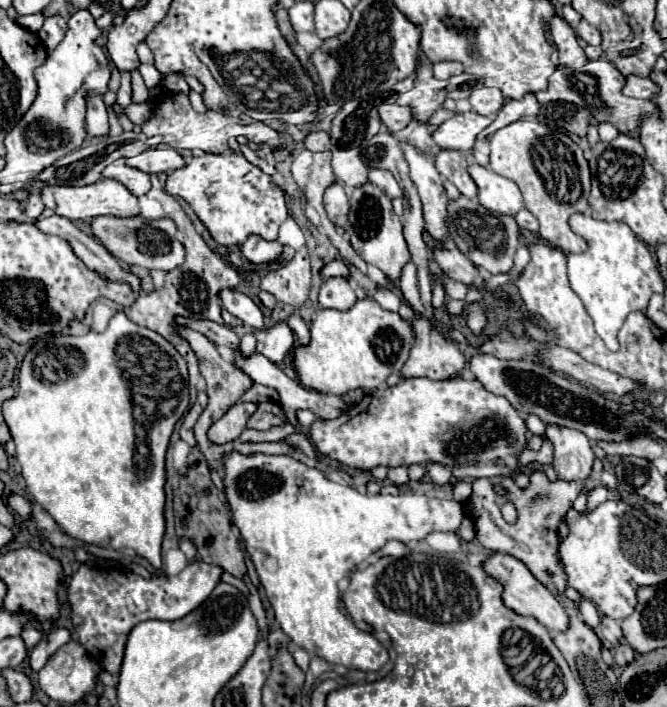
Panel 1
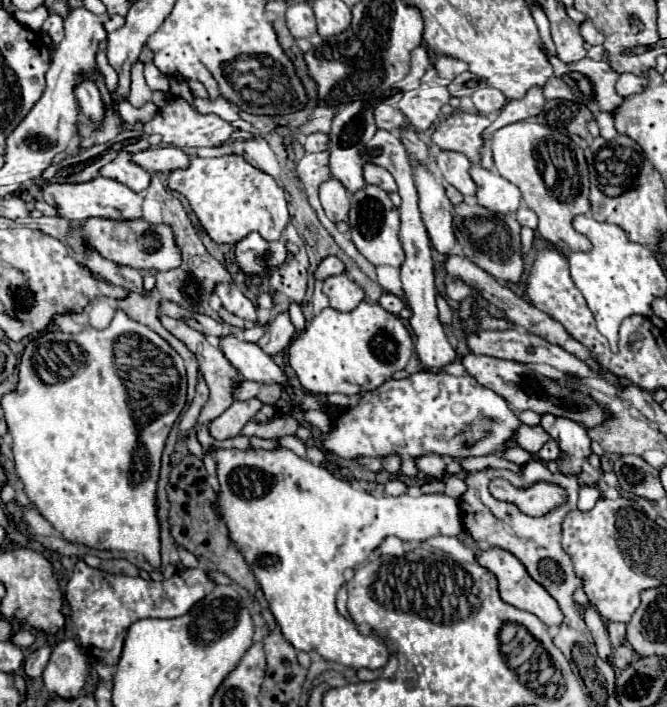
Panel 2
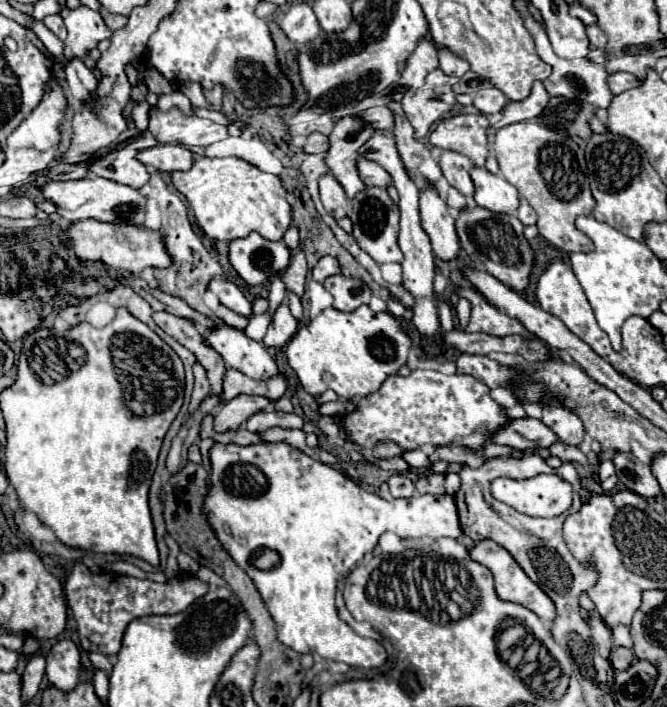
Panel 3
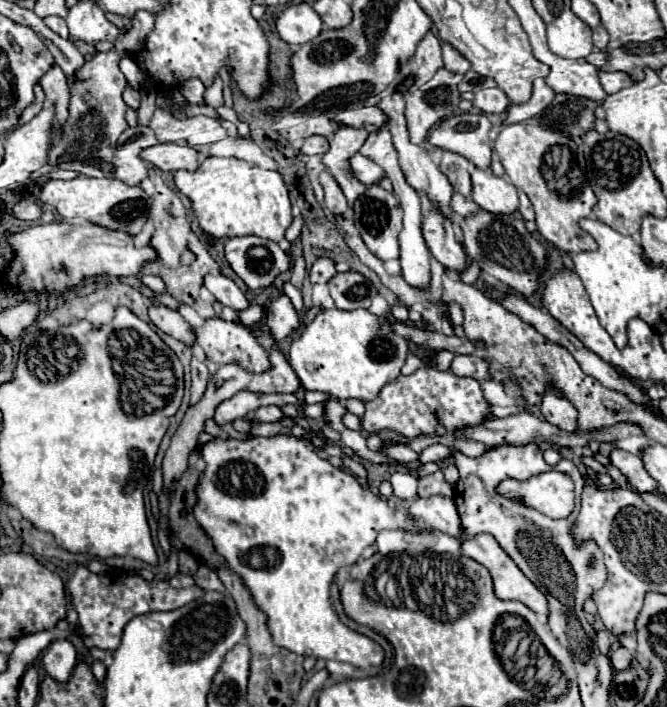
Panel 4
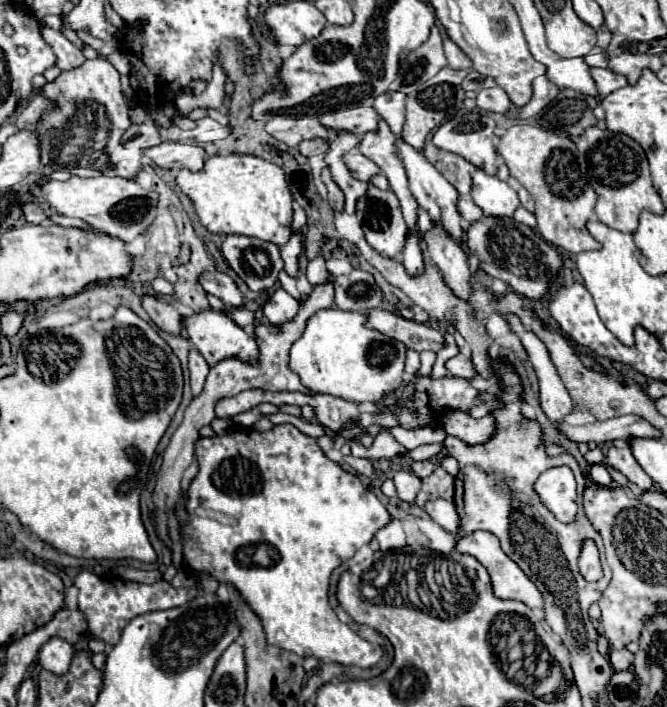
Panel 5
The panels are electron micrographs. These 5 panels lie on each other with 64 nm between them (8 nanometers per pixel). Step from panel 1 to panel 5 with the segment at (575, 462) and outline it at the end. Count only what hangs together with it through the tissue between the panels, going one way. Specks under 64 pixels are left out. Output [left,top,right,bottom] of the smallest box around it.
[512,320,574,422]

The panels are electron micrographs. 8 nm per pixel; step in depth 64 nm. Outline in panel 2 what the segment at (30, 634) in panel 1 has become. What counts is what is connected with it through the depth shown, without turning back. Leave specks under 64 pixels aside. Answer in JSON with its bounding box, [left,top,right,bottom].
[10,628,36,648]

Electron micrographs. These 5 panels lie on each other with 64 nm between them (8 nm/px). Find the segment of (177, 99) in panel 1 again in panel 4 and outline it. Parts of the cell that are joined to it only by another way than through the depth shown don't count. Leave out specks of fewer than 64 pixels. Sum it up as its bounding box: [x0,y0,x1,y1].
[150,108,226,144]

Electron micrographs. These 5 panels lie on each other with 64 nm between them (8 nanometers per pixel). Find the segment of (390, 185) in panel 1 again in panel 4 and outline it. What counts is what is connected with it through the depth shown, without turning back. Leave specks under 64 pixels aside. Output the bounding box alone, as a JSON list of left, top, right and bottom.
[350,154,384,186]

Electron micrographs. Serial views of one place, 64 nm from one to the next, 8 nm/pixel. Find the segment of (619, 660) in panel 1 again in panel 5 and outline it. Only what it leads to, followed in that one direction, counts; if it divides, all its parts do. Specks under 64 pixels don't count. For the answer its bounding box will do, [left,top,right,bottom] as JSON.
[610,648,634,670]

